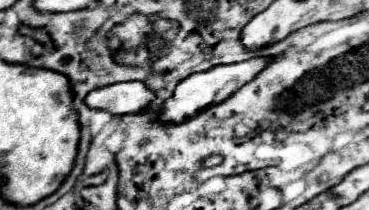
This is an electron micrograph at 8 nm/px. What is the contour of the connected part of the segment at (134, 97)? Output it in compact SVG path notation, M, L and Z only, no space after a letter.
M127 81L95 89L85 97L85 103L93 109L109 111L113 115L135 115L149 109L155 101L155 93L141 81Z

